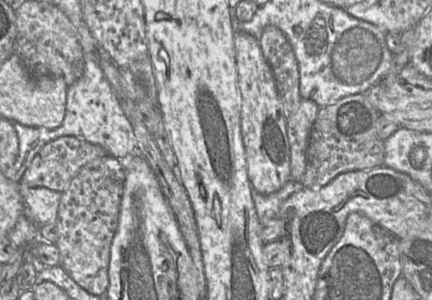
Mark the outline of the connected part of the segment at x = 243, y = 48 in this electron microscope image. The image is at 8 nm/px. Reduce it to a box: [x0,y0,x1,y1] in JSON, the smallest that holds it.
[234,32,290,195]

